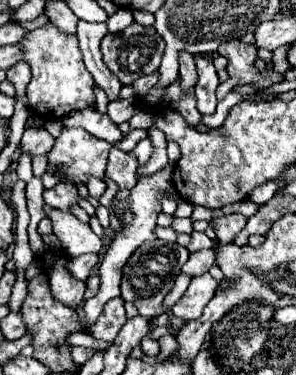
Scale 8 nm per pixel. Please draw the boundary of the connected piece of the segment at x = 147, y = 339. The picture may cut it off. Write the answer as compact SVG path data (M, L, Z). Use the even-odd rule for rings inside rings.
M153 325L149 327L149 333L141 339L141 351L145 355L159 355L159 343L155 339L151 339L151 331L153 331Z

